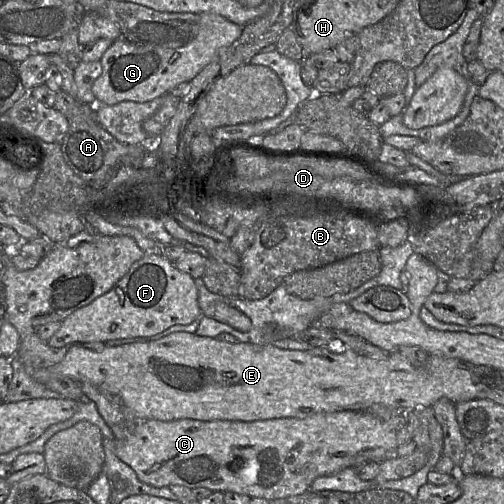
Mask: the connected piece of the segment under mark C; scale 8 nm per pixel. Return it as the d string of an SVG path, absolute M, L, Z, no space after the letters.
M339 411L339 412L331 412L331 413L315 413L307 418L286 417L286 418L276 418L276 419L257 420L257 421L230 421L230 420L201 421L195 419L161 421L157 419L150 419L147 421L137 422L137 425L133 433L131 433L126 439L117 439L115 444L115 454L121 461L129 465L135 471L140 481L155 487L169 487L170 485L183 485L189 487L190 489L204 487L210 489L211 491L221 491L221 492L231 491L238 494L244 494L244 495L248 495L250 498L280 499L292 495L300 495L306 493L310 489L311 484L317 477L332 475L348 467L356 467L356 458L364 450L372 449L372 448L383 448L387 451L395 451L397 447L399 447L401 444L411 439L412 439L411 434L407 428L407 413L406 413L406 426L404 426L399 430L392 429L385 422L383 422L382 420L380 420L379 418L375 417L374 415L370 414L367 411Z

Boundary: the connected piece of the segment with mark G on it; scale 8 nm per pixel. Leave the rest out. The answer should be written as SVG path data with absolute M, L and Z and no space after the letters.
M201 13L199 29L186 46L169 49L156 45L140 45L124 38L113 41L100 62L102 73L94 81L92 92L100 104L115 105L123 101L147 102L168 94L182 83L191 82L219 51L231 45L243 28L215 13Z

